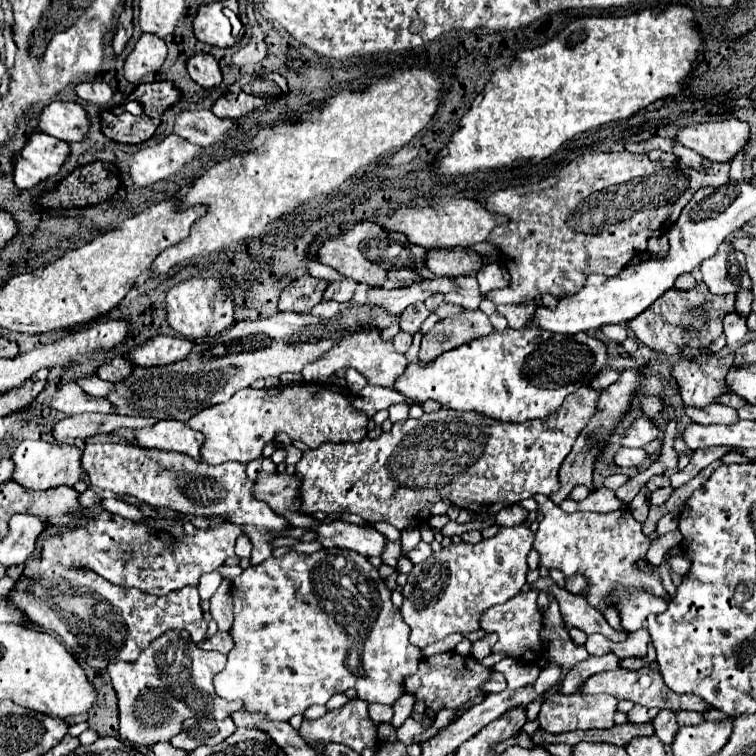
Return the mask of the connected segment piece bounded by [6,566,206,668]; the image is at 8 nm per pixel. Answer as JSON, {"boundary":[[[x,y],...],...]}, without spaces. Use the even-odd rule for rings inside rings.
{"boundary":[[[58,566],[54,572],[48,572],[40,578],[16,580],[14,588],[6,594],[6,600],[12,600],[12,604],[24,610],[32,622],[40,624],[48,632],[54,632],[74,654],[74,658],[82,660],[90,668],[106,668],[116,660],[134,662],[140,650],[144,650],[148,642],[156,640],[168,628],[188,630],[196,644],[202,642],[206,634],[200,596],[194,586],[186,586],[164,598],[158,598],[142,594],[140,590],[116,586],[92,570],[72,570]]]}

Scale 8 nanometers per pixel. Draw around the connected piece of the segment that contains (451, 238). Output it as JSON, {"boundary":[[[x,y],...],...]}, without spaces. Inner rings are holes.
{"boundary":[[[462,198],[462,200],[438,202],[438,204],[432,204],[426,208],[412,208],[412,206],[396,208],[390,214],[388,222],[384,224],[384,230],[400,232],[408,238],[408,242],[424,246],[426,250],[430,250],[430,248],[454,248],[454,246],[468,248],[476,242],[484,242],[488,238],[488,234],[500,224],[508,224],[508,218],[488,212],[476,200]]]}

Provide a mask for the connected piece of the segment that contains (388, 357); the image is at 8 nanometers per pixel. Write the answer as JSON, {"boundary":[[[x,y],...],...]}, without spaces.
{"boundary":[[[372,328],[372,330],[356,330],[352,334],[342,334],[342,340],[332,346],[332,350],[328,350],[326,354],[322,354],[316,362],[304,366],[302,370],[302,378],[304,382],[314,382],[314,384],[326,384],[326,380],[342,370],[342,368],[356,368],[366,380],[368,384],[378,384],[378,386],[386,386],[392,388],[392,382],[404,372],[408,360],[404,354],[398,354],[394,350],[392,340],[382,340],[382,332]]]}

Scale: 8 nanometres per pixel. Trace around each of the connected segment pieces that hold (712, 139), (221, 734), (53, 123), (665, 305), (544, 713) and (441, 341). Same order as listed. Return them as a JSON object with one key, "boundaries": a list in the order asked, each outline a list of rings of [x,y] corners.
{"boundaries":[[[[740,120],[688,124],[676,132],[676,142],[698,152],[702,158],[712,162],[732,160],[750,138],[750,128]]],[[[188,718],[182,726],[182,732],[176,734],[170,744],[174,748],[192,752],[198,746],[206,744],[206,746],[216,746],[222,740],[226,740],[232,732],[236,730],[232,718],[226,718],[222,722],[214,720],[214,718]]],[[[50,102],[40,112],[38,128],[64,142],[80,142],[88,132],[86,110],[76,102]]],[[[704,282],[696,284],[692,290],[670,288],[650,308],[632,318],[628,324],[644,346],[660,354],[674,356],[676,350],[680,350],[680,346],[706,348],[714,338],[718,338],[722,334],[724,316],[728,312],[734,312],[734,298],[736,298],[734,294],[726,296],[712,294]]],[[[580,692],[576,694],[554,694],[548,696],[540,708],[538,722],[544,732],[550,734],[564,734],[570,730],[592,730],[592,728],[612,728],[614,726],[614,714],[616,714],[618,700],[608,694],[598,696],[584,696]]],[[[464,310],[452,318],[438,320],[432,330],[422,336],[420,346],[420,362],[430,362],[438,354],[458,348],[466,342],[476,340],[478,336],[486,336],[494,332],[488,316],[480,310]]]]}

